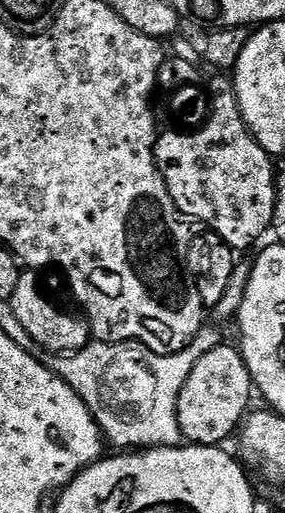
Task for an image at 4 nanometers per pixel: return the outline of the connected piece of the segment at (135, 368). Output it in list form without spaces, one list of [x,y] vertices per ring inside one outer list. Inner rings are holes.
[[[211,326],[201,328],[200,333],[192,339],[191,344],[181,352],[169,356],[150,350],[145,344],[135,342],[89,342],[82,350],[71,354],[48,354],[43,362],[55,376],[66,381],[71,388],[86,402],[90,414],[96,419],[96,425],[104,434],[109,445],[117,444],[120,450],[143,450],[146,448],[175,448],[181,443],[178,426],[178,398],[182,394],[182,386],[186,386],[186,378],[190,378],[190,370],[198,366],[198,358],[202,354],[210,354],[222,342]]]

